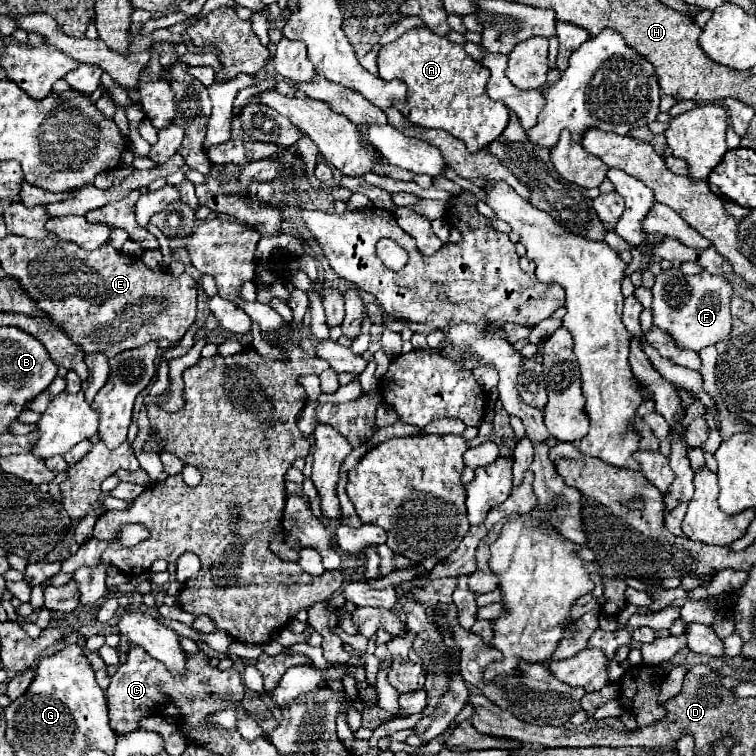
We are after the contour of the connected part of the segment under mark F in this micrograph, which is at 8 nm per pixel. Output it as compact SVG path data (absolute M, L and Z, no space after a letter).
M671 267L655 277L651 291L653 325L667 331L679 347L701 351L703 347L717 343L717 339L723 339L731 331L729 303L733 297L733 287L727 279L709 275L707 271L687 277L677 267Z

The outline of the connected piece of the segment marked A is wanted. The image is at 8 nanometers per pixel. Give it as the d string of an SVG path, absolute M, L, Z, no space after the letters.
M427 27L409 29L397 41L383 45L377 55L377 67L383 79L401 79L407 83L407 101L401 103L399 111L411 123L443 129L461 139L471 153L487 147L507 127L507 107L485 93L489 69L471 59L463 45L435 35Z

